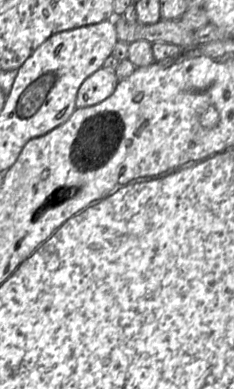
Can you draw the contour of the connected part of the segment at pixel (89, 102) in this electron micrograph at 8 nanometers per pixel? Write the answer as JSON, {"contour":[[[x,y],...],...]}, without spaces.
{"contour":[[[100,68],[81,84],[77,97],[76,108],[96,105],[108,98],[115,91],[120,80],[114,70]]]}

